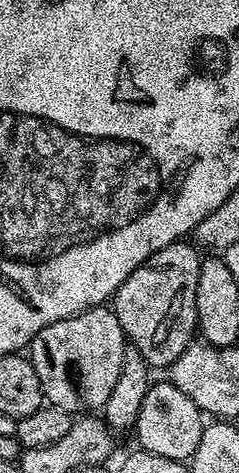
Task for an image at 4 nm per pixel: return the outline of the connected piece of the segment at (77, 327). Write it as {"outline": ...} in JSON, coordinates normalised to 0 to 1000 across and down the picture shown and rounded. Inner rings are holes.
{"outline":[[[427,647],[180,689],[121,727],[113,751],[146,774],[146,791],[163,791],[192,848],[218,860],[259,863],[293,875],[372,875],[435,865],[448,841],[464,841],[464,822],[515,776],[527,734],[498,672],[481,672],[469,649]]]}

